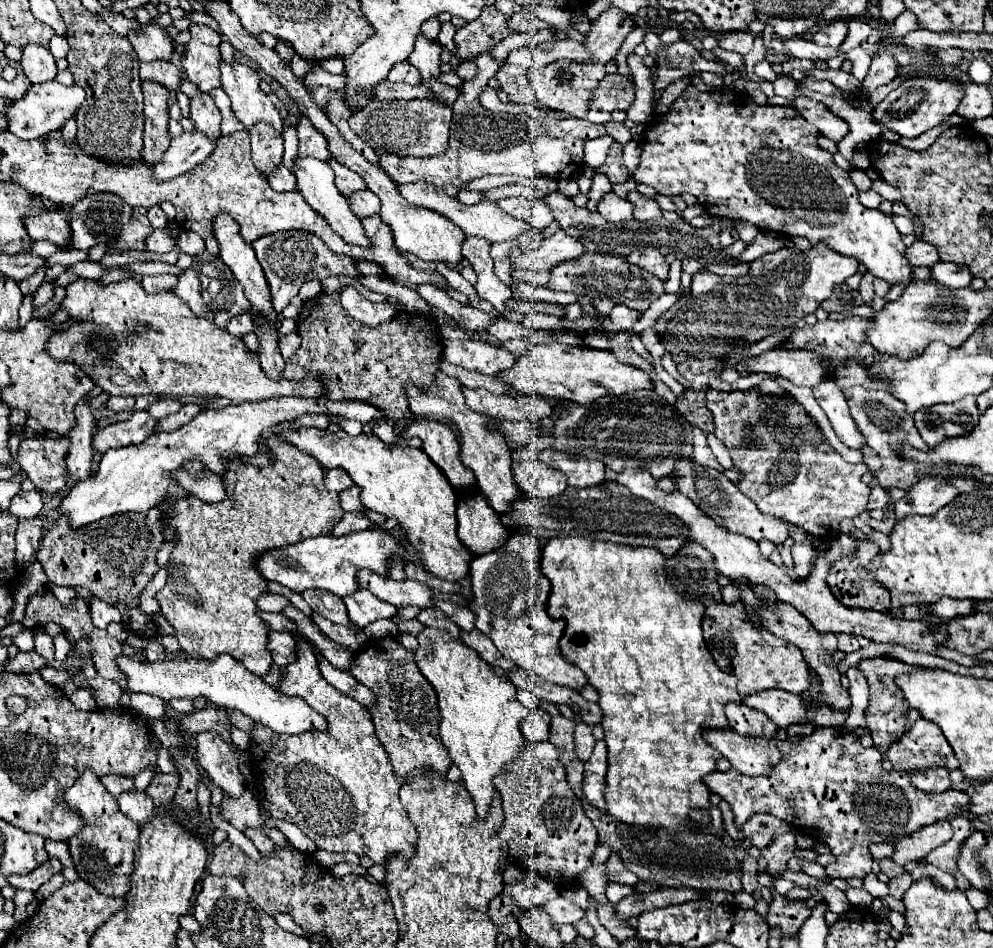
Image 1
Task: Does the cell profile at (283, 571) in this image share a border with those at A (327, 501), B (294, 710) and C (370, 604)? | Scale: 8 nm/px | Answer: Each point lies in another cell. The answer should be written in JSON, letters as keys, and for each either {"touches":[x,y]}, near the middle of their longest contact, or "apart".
{"A":{"touches":[282,546]},"B":"apart","C":{"touches":[350,594]}}

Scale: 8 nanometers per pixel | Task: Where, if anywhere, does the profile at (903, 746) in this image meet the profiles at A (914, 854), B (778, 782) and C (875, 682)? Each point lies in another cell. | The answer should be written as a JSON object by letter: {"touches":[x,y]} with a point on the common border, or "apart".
{"A":"apart","B":{"touches":[900,770]},"C":{"touches":[895,740]}}

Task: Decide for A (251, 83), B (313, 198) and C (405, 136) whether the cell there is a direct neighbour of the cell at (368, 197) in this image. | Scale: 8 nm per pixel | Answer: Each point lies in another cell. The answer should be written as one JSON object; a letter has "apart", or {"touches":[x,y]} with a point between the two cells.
{"A":"apart","B":{"touches":[351,208]},"C":"apart"}

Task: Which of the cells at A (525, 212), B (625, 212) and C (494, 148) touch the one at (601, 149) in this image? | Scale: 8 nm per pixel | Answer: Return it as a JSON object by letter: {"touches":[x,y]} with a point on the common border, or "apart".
{"A":"apart","B":"apart","C":{"touches":[584,145]}}

